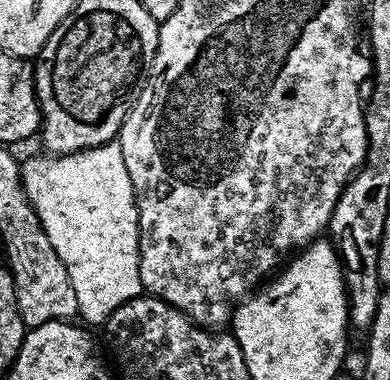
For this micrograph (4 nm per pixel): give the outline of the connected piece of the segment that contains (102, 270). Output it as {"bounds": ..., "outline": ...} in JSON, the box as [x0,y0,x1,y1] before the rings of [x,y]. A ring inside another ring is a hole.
{"bounds":[20,142,142,324],"outline":[[[119,142],[103,143],[97,147],[90,147],[85,151],[74,151],[69,155],[55,156],[51,153],[32,155],[28,160],[20,163],[20,176],[26,197],[30,205],[38,213],[38,221],[42,221],[42,229],[46,229],[46,237],[50,237],[50,245],[54,245],[54,253],[62,257],[62,265],[66,265],[66,273],[70,273],[70,285],[74,285],[74,297],[78,297],[78,315],[85,324],[107,324],[109,317],[126,301],[138,298],[142,294],[140,286],[140,214],[136,211],[136,194],[132,191],[130,173],[126,169],[126,161],[122,157]]]}

